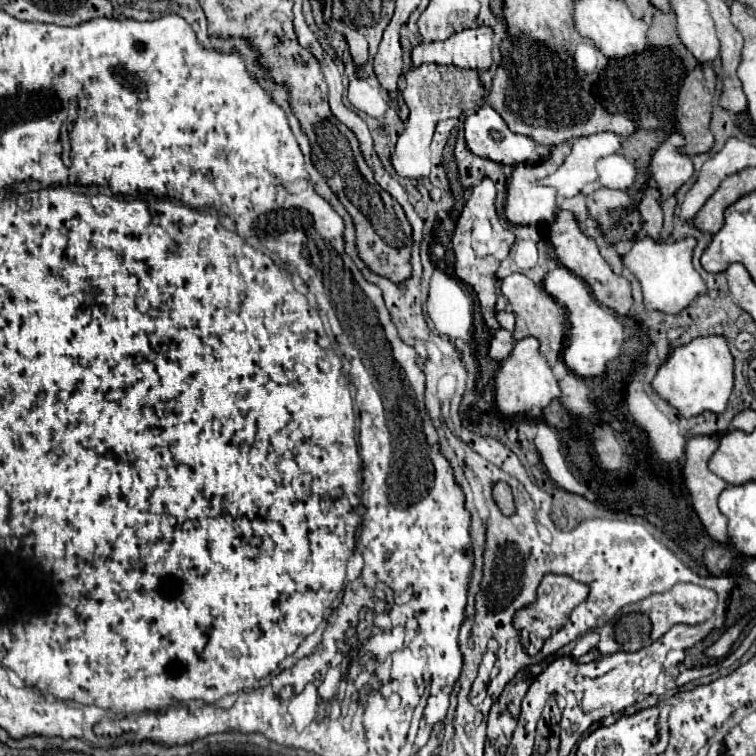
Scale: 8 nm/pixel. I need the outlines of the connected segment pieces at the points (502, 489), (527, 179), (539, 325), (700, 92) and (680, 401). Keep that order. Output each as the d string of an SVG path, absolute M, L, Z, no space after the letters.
M498 482L492 488L492 496L496 506L504 512L504 514L514 514L514 498L510 492L510 486L506 482Z
M570 142L558 144L552 148L548 158L542 158L536 164L516 164L514 172L510 176L508 182L508 192L506 192L506 218L512 224L550 224L554 220L556 214L556 194L554 188L546 188L546 186L538 186L536 182L548 174L552 174L566 158L566 154L570 152Z
M510 274L502 280L502 294L506 296L508 304L512 306L512 312L516 316L516 328L514 328L514 340L522 340L526 336L534 336L540 342L540 352L546 358L550 366L556 364L560 358L562 346L564 346L564 332L566 332L566 312L564 308L550 298L542 286L534 284L524 274Z
M698 64L686 78L678 94L676 104L676 118L682 128L682 134L686 138L686 144L682 146L682 152L688 156L696 156L702 152L708 152L714 144L714 136L710 132L710 114L712 114L712 92L714 92L716 74L708 64Z
M702 336L694 338L690 344L678 346L652 380L652 388L686 418L698 416L704 410L724 412L732 386L734 360L728 350L728 342L722 336Z

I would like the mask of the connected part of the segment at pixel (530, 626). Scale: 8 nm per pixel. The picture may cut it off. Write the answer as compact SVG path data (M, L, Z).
M546 574L536 590L536 600L530 602L528 606L524 606L522 610L518 610L512 624L518 630L518 634L522 636L522 640L524 640L524 630L528 632L528 636L526 636L528 648L540 650L542 644L546 642L546 638L550 638L554 632L558 632L566 624L570 610L574 610L574 606L578 606L580 602L586 600L586 594L588 594L586 584L574 582L570 576L564 576L564 574Z

